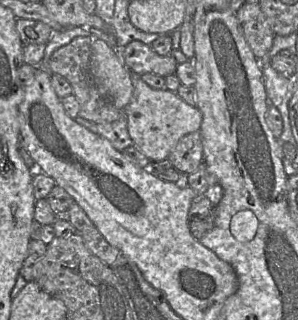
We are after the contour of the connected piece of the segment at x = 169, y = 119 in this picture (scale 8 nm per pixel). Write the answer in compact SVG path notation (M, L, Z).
M131 73L131 78L133 92L125 110L128 133L135 146L151 161L166 160L182 137L200 130L202 113L196 105L187 104L175 92L153 89L137 74Z

